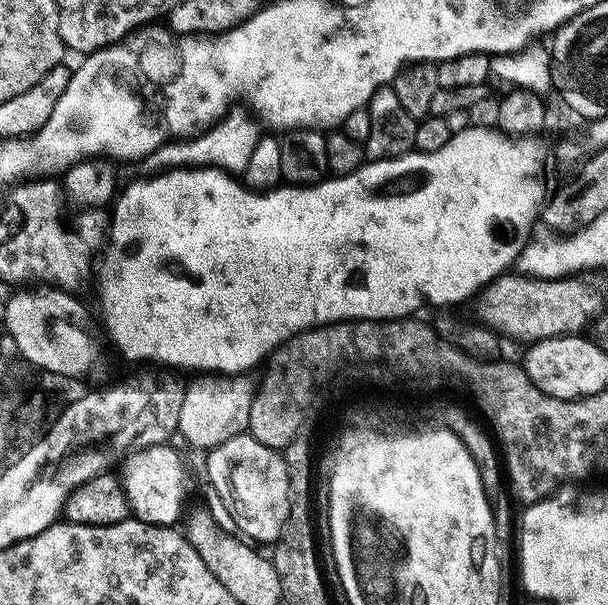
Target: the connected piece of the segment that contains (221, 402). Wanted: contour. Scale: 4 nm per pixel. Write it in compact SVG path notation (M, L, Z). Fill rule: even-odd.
M211 377L207 383L199 383L185 391L179 410L176 434L185 438L189 447L198 447L201 453L208 453L213 448L223 445L231 437L242 434L249 425L249 410L255 396L255 387L249 384L245 377Z

